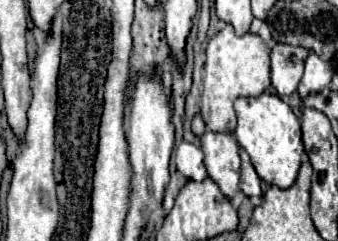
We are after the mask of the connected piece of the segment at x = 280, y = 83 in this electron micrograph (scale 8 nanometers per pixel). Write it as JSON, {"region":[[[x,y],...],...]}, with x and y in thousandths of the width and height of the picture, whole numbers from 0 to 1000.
{"region":[[[834,178],[811,187],[805,353],[828,402],[858,394],[882,369],[905,237],[911,237],[911,212],[899,195],[864,195],[864,187],[834,187]]]}

